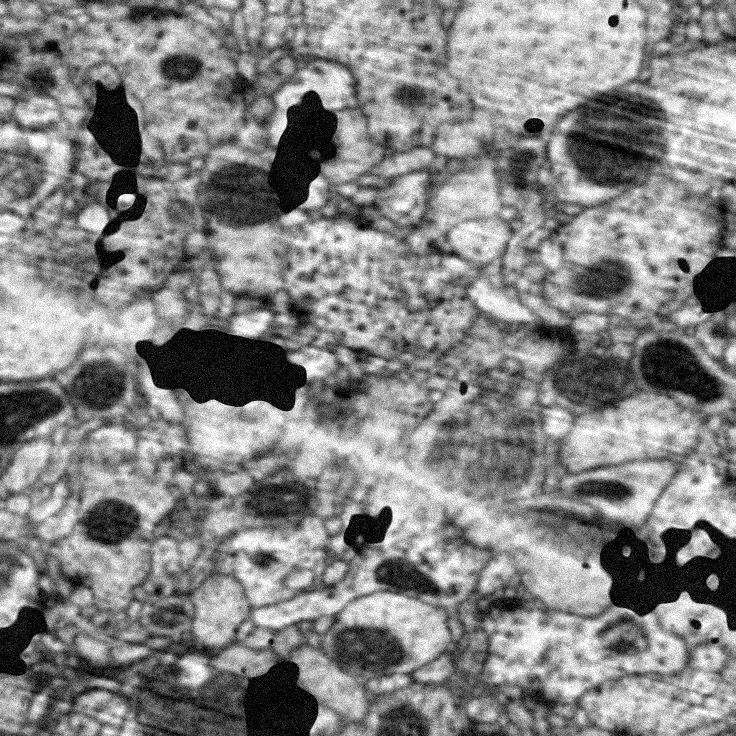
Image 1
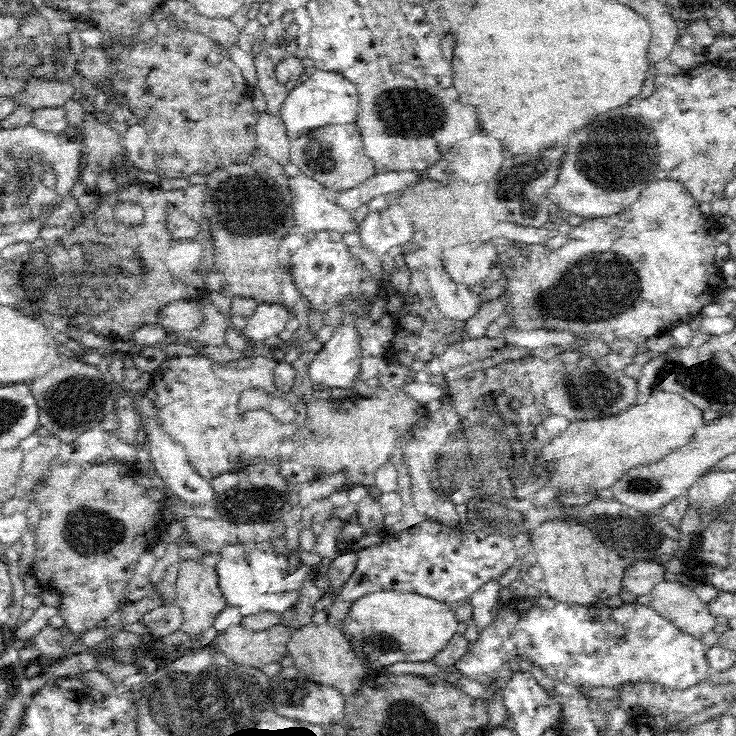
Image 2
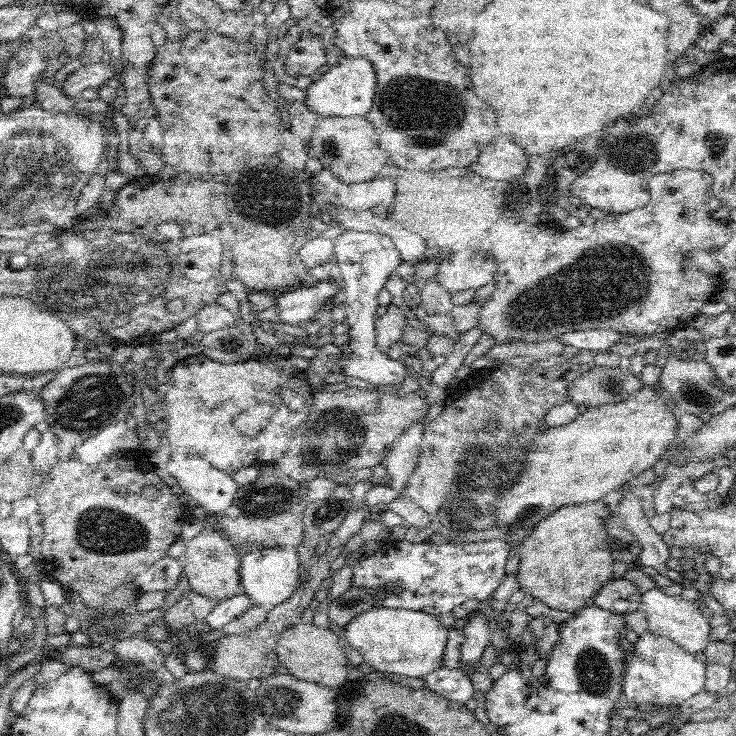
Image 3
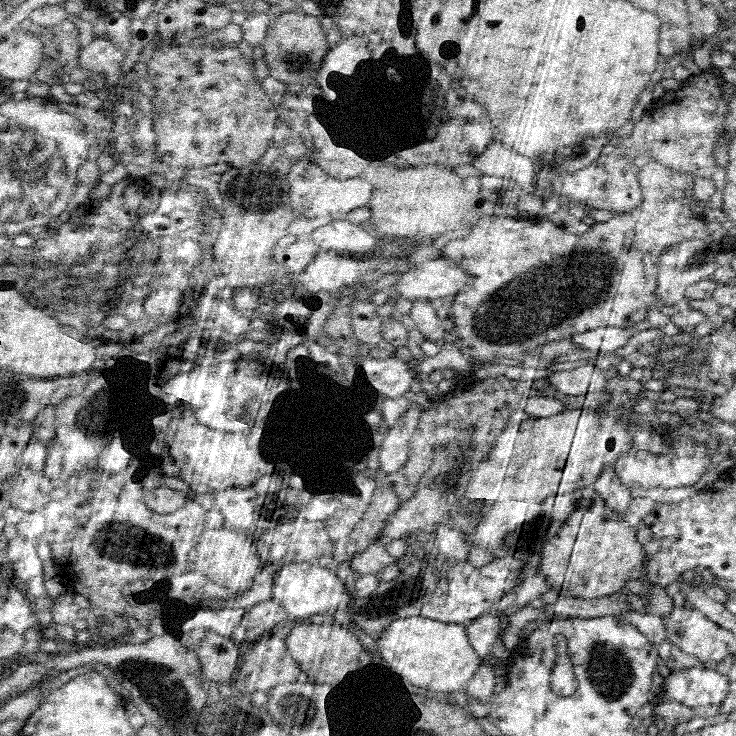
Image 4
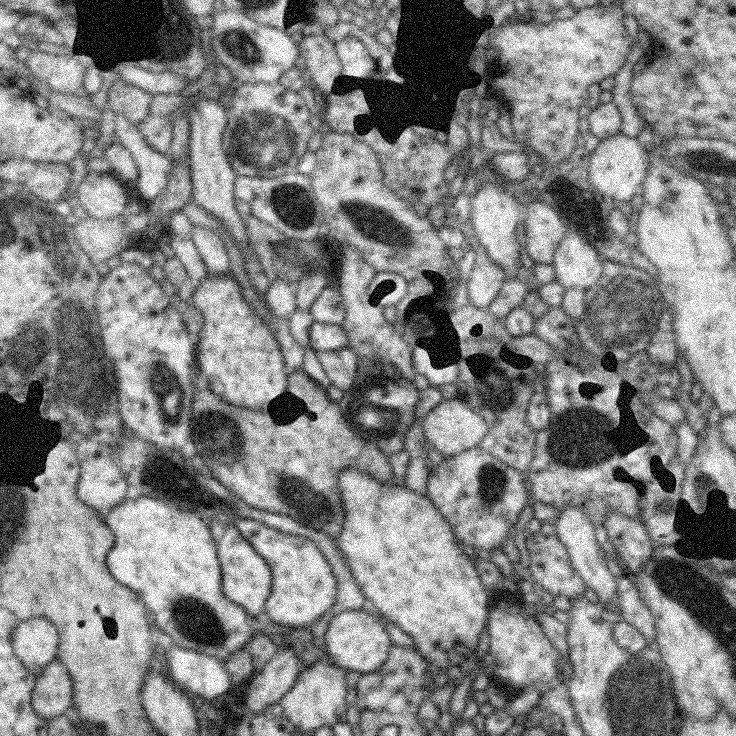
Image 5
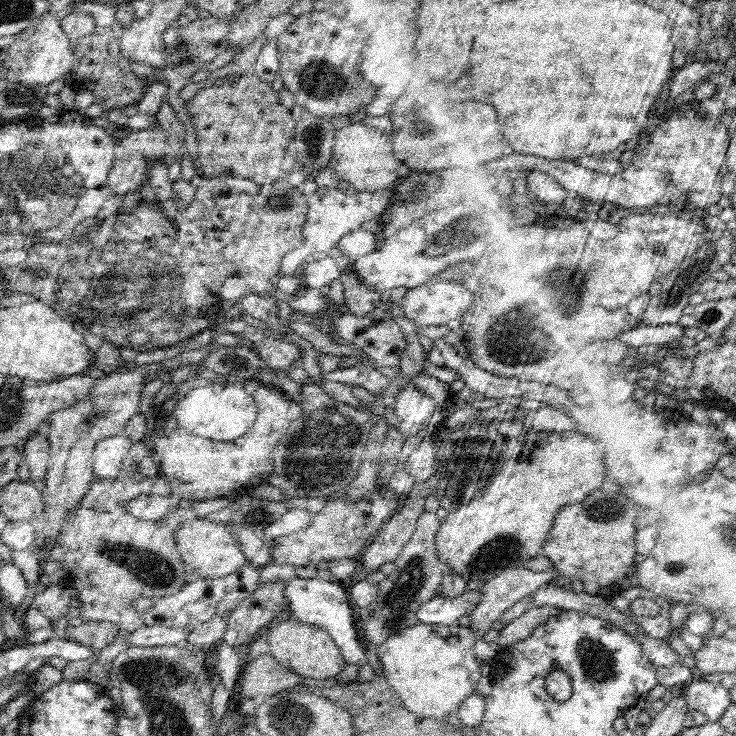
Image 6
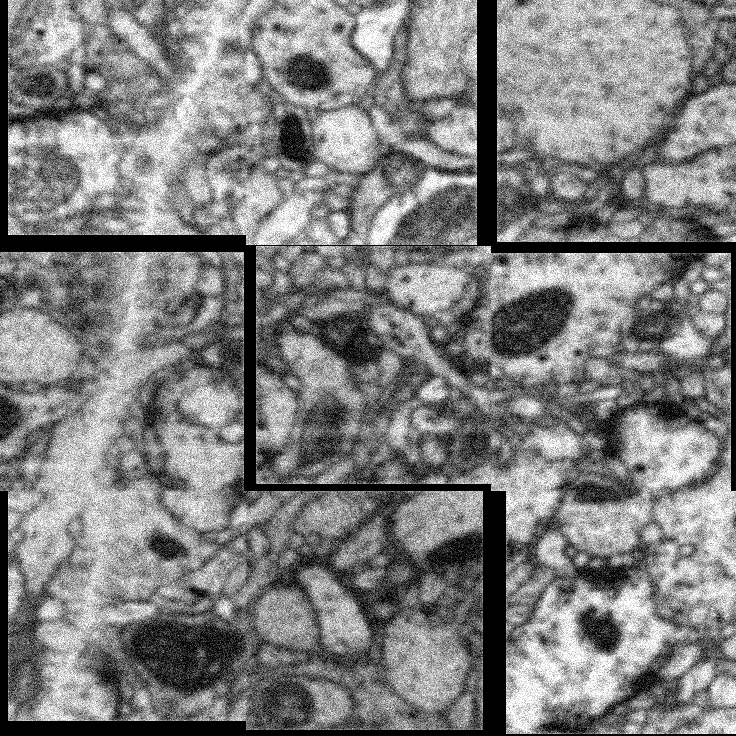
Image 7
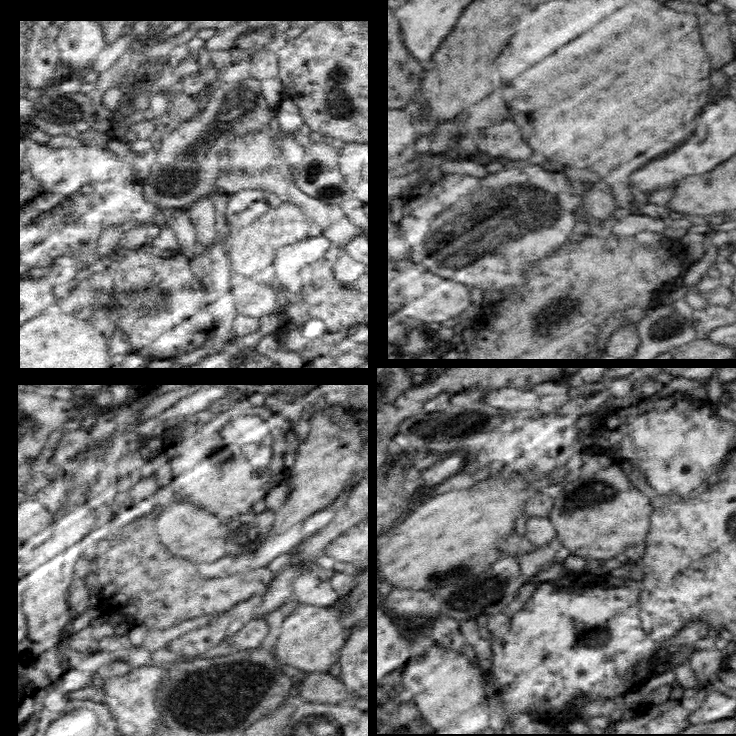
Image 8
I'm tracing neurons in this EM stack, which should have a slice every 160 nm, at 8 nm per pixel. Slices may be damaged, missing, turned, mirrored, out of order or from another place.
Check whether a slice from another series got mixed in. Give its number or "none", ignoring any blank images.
5

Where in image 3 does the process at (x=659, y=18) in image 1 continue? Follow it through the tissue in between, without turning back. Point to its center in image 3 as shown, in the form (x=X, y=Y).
(x=686, y=27)

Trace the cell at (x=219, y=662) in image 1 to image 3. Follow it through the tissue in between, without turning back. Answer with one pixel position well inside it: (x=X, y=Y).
(x=253, y=656)

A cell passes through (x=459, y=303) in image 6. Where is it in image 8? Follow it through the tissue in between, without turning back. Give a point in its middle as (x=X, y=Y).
(x=419, y=294)

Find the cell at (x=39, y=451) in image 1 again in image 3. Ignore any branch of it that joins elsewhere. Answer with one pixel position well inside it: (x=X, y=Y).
(x=14, y=480)

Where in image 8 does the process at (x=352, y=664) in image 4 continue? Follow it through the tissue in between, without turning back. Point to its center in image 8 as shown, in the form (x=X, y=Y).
(x=312, y=638)

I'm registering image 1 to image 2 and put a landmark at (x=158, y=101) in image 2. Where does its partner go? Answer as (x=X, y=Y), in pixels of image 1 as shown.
(x=159, y=88)

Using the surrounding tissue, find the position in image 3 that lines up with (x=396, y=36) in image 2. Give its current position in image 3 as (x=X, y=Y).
(x=408, y=28)

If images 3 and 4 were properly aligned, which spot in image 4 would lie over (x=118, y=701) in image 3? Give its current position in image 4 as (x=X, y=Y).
(x=133, y=706)

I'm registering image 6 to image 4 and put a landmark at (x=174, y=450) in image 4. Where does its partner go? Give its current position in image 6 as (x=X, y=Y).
(x=164, y=453)

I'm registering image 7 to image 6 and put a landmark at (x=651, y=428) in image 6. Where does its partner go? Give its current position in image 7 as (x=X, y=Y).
(x=654, y=434)

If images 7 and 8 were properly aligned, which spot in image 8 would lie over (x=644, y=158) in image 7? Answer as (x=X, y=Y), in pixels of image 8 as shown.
(x=656, y=161)

